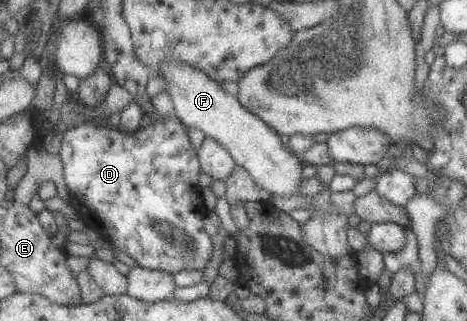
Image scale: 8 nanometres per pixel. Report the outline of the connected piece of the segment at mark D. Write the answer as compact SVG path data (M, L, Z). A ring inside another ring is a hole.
M157 115L150 121L145 122L140 129L133 133L122 131L118 127L100 128L92 125L89 121L85 121L79 126L68 128L64 131L58 155L63 164L63 180L65 181L66 188L68 188L70 200L76 206L77 211L81 213L82 220L92 226L104 241L113 244L118 251L128 254L136 262L136 266L174 274L179 270L203 269L208 264L213 253L213 246L210 237L208 237L208 234L202 228L202 220L204 220L206 208L201 204L199 197L201 186L196 183L201 170L199 168L197 153L194 153L194 149L190 146L190 141L186 135L186 126L182 125L178 119L169 120L167 117L162 118Z

